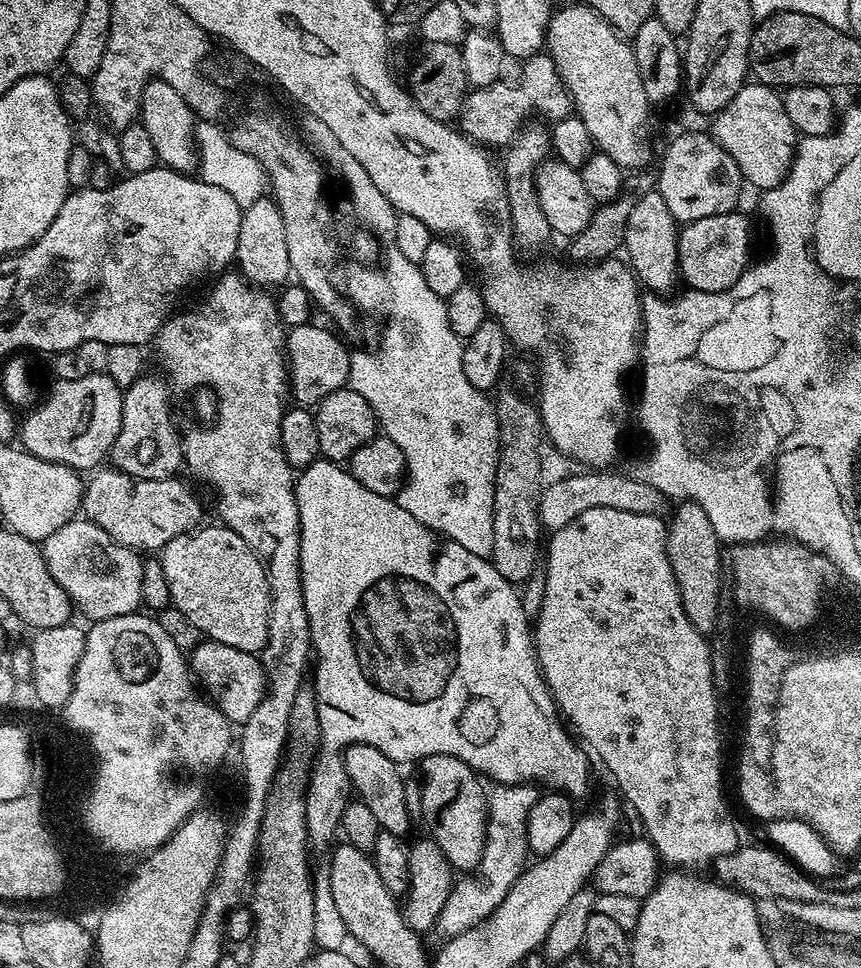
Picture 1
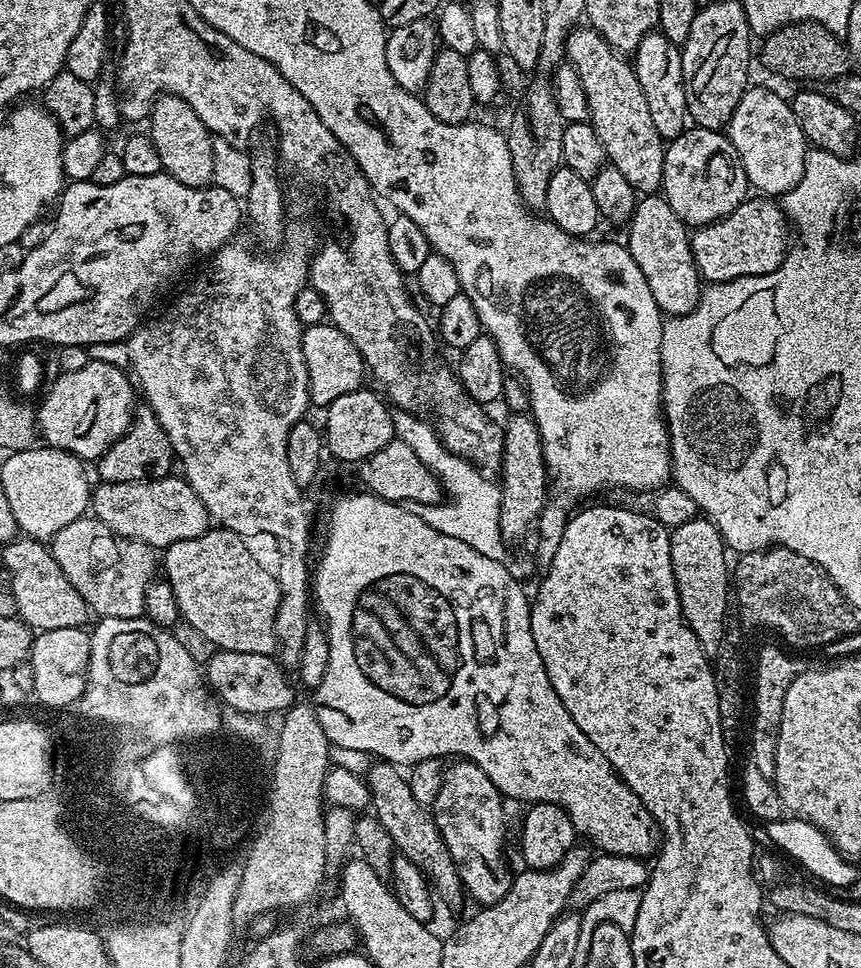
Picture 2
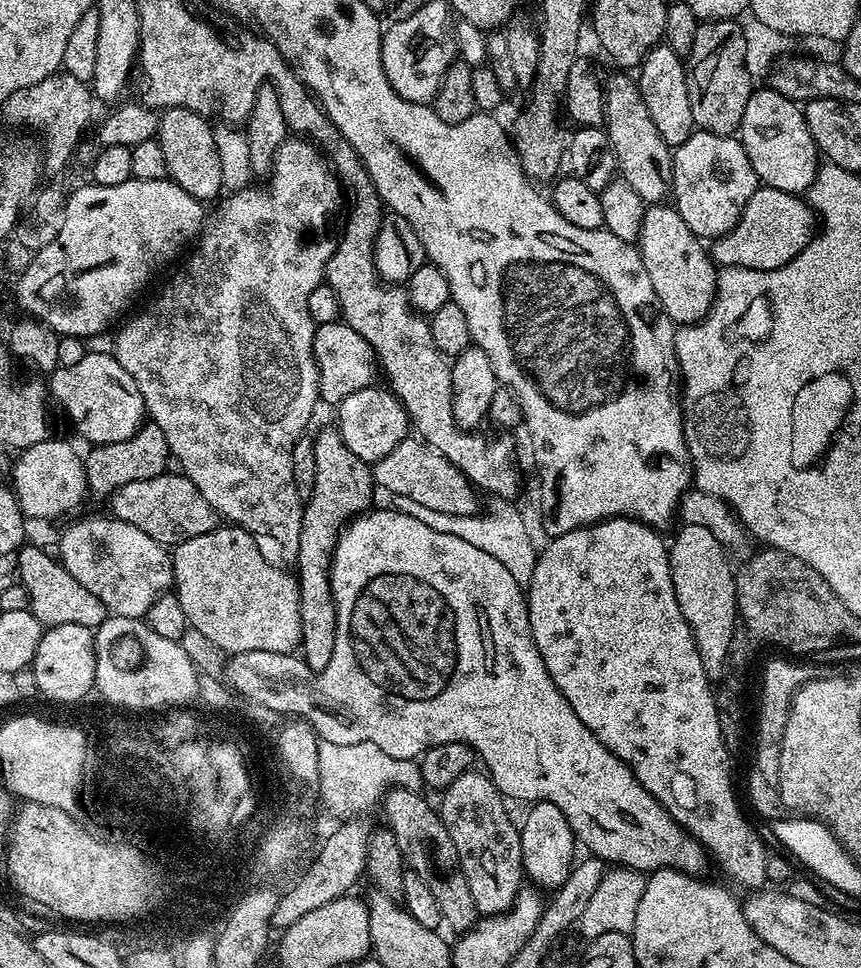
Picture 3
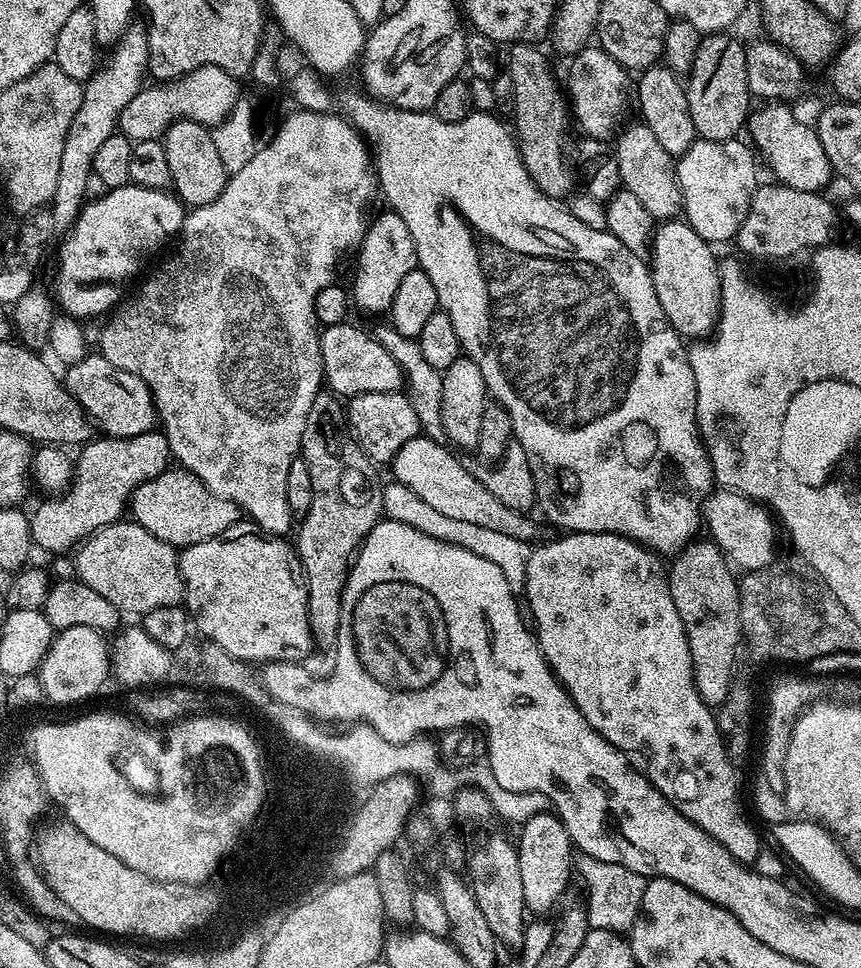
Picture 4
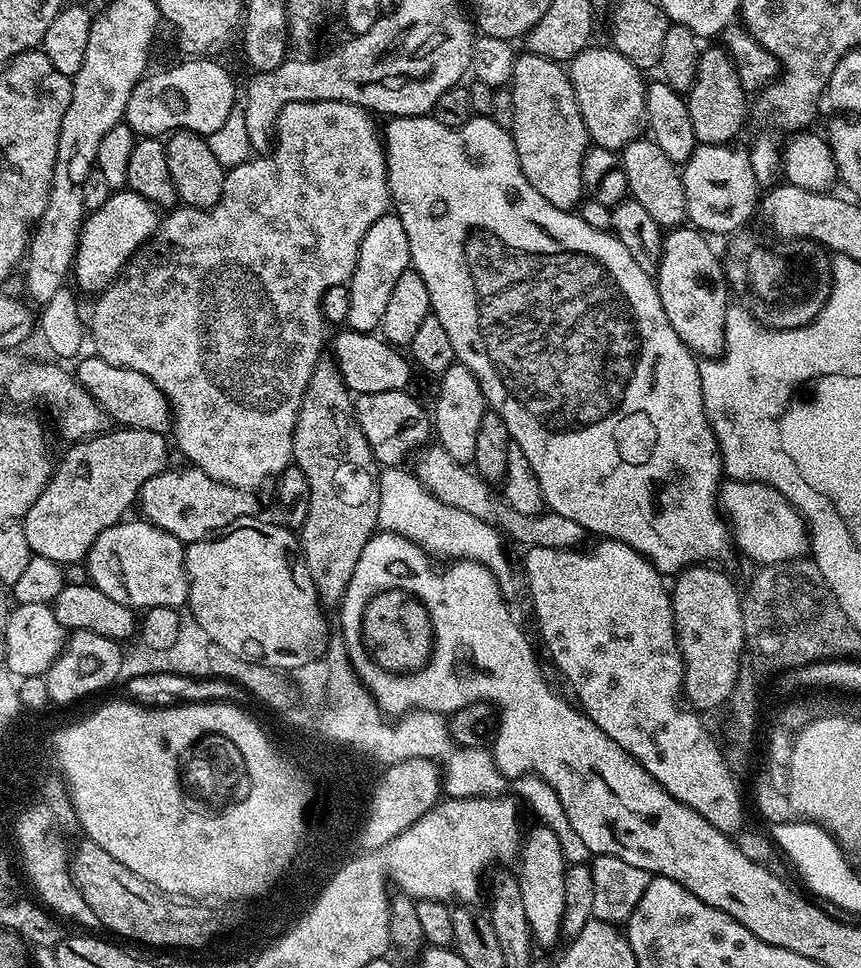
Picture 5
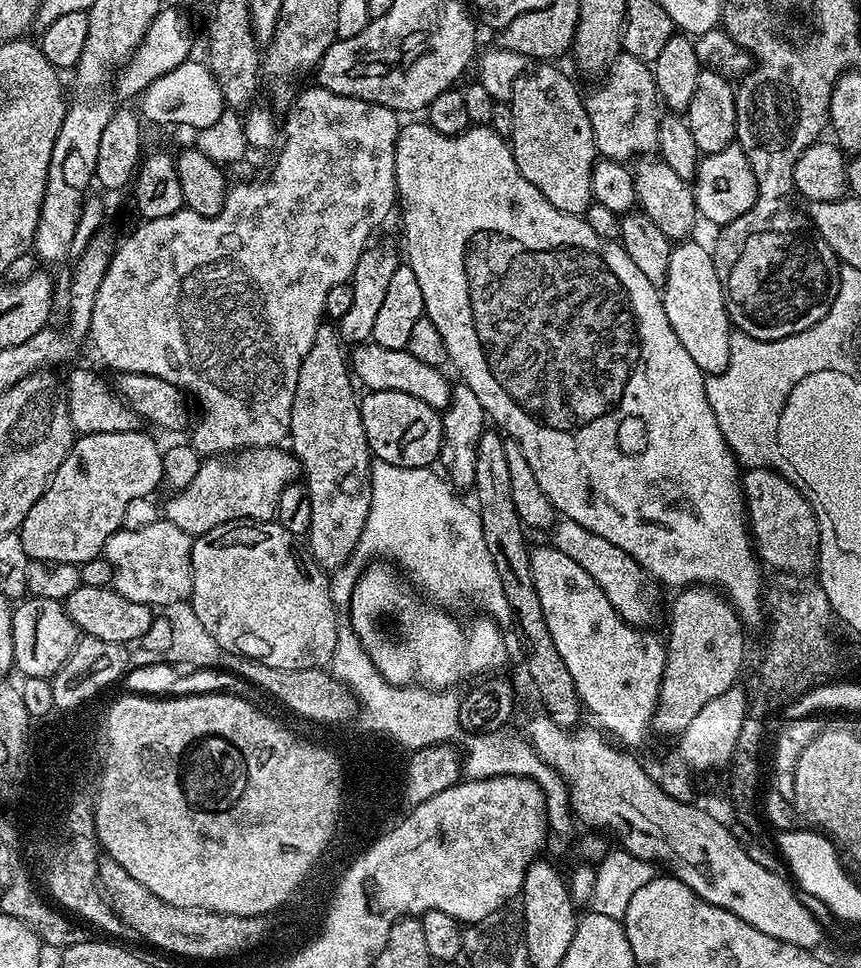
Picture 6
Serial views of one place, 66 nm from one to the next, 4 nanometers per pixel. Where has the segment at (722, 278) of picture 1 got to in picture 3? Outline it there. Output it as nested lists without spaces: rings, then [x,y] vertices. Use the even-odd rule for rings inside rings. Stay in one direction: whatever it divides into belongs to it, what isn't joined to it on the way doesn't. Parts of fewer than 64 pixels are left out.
[[[757,186],[754,194],[750,194],[750,202],[746,202],[733,228],[725,236],[715,237],[711,241],[710,255],[720,268],[749,268],[751,272],[777,272],[812,241],[817,224],[818,217],[803,195]]]

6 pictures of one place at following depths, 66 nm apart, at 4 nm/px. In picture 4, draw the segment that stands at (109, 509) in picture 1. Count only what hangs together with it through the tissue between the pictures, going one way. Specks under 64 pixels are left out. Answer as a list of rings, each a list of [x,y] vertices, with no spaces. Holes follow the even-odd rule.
[[[172,466],[133,490],[130,516],[135,523],[150,530],[154,538],[162,538],[162,542],[183,550],[192,544],[221,536],[231,524],[237,523],[238,509],[234,502],[218,498],[218,494],[209,490],[194,473]]]

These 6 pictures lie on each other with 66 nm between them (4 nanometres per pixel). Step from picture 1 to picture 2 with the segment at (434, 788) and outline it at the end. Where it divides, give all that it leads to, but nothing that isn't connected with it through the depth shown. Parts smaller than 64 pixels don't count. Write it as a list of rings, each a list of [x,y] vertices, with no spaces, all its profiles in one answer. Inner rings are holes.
[[[460,758],[445,767],[441,788],[430,807],[434,822],[442,834],[442,842],[446,842],[446,850],[450,850],[450,858],[454,858],[458,878],[464,884],[465,893],[471,899],[473,896],[480,906],[498,902],[512,885],[513,873],[508,872],[508,860],[504,857],[504,839],[507,838],[508,832],[504,829],[503,803],[505,804],[505,801],[494,786],[494,782],[490,782],[486,770],[482,770],[474,762]]]

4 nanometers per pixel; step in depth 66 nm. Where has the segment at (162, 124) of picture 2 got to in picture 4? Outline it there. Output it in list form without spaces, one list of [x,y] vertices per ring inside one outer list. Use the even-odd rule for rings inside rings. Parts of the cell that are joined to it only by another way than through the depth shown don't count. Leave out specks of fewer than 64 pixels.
[[[175,121],[165,130],[162,143],[166,150],[166,162],[170,166],[171,187],[180,197],[181,204],[189,209],[201,208],[222,194],[230,173],[222,166],[222,158],[218,158],[214,138],[207,127],[196,121]]]

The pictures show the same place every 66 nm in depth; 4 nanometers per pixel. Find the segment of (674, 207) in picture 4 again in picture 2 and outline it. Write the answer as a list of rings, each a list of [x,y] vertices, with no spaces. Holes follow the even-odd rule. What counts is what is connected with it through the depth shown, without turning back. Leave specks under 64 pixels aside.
[[[577,26],[568,36],[567,63],[576,69],[582,82],[582,90],[588,95],[588,115],[594,126],[594,134],[598,134],[602,146],[608,155],[608,164],[617,168],[630,186],[640,194],[656,194],[661,191],[664,182],[664,150],[666,142],[654,130],[654,122],[650,119],[650,109],[646,106],[646,94],[642,94],[642,86],[636,77],[635,67],[628,64],[621,53],[615,52],[608,43],[591,26]]]

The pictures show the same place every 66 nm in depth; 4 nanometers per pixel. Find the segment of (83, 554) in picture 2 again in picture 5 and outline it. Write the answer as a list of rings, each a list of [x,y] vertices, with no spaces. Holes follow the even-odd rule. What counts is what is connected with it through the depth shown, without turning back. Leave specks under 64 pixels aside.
[[[143,518],[131,520],[110,526],[98,534],[98,538],[88,550],[87,579],[95,584],[102,594],[114,598],[114,602],[122,602],[122,606],[133,610],[143,610],[154,606],[166,606],[177,610],[183,609],[188,603],[188,571],[184,568],[186,548],[174,534],[166,534],[166,530],[155,528]]]

